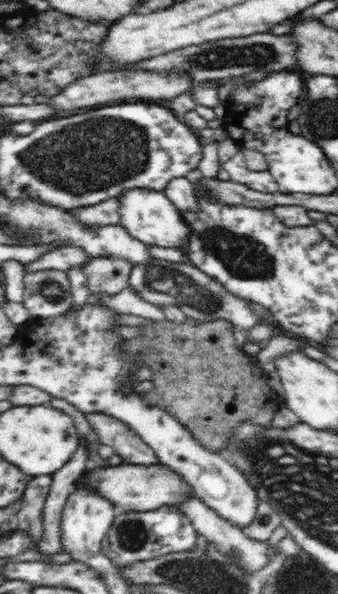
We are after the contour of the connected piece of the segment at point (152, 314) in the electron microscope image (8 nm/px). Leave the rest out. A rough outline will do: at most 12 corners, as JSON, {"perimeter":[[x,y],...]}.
{"perimeter":[[132,288],[100,295],[100,303],[117,314],[166,320],[161,307],[148,303]]}

